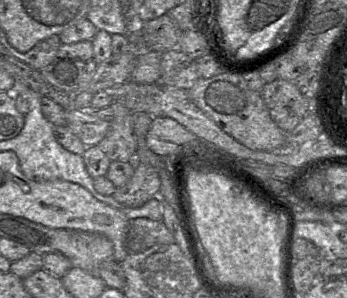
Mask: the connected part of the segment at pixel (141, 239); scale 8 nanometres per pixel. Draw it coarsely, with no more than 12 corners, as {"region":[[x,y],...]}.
{"region":[[129,220],[126,247],[140,253],[176,243],[163,221]]}

